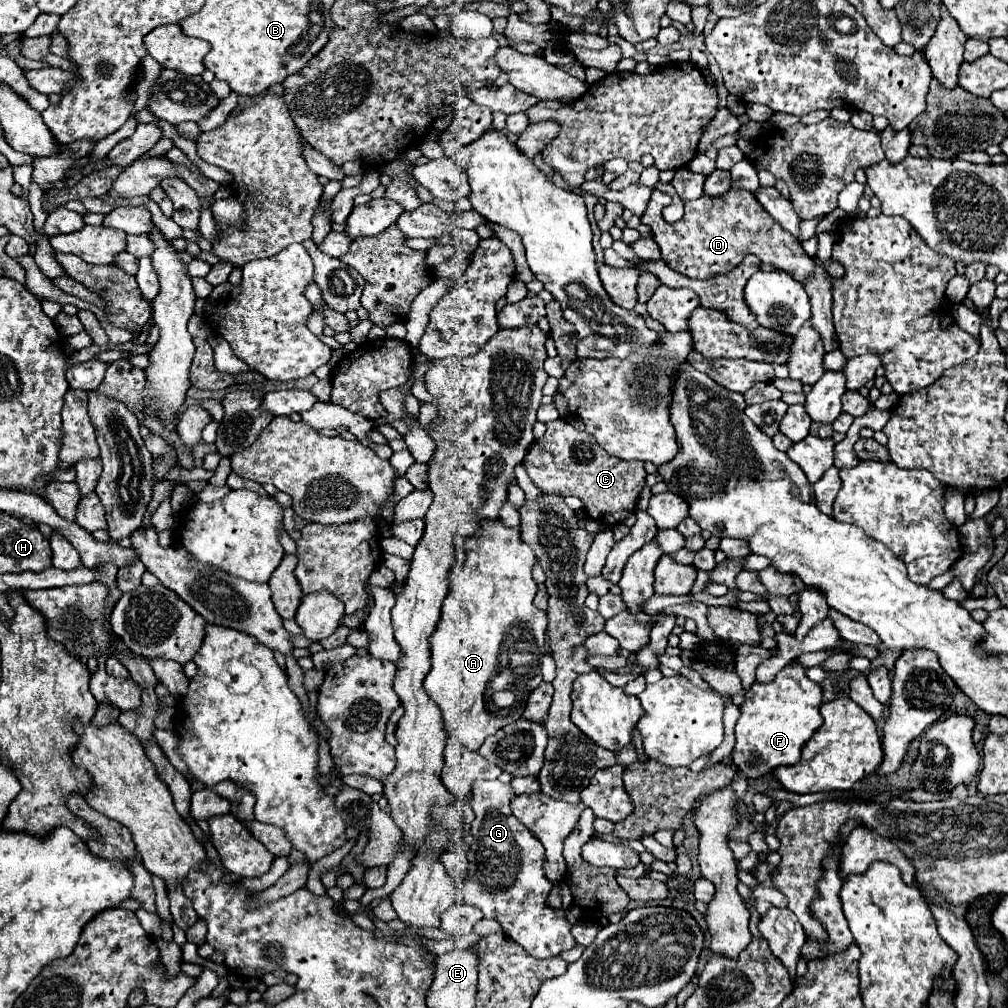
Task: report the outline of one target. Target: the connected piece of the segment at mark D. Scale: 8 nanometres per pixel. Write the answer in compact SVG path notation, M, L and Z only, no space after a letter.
M654 189L642 223L652 229L654 241L660 245L666 263L690 279L730 273L730 269L736 269L748 253L758 255L762 263L770 263L790 273L796 281L810 281L810 277L814 277L816 259L806 255L802 245L788 231L784 231L766 213L766 209L762 209L762 205L758 205L758 199L752 193L744 189L730 189L724 197L716 199L702 195L694 201L686 201L686 213L676 223L666 223L662 209L664 193Z

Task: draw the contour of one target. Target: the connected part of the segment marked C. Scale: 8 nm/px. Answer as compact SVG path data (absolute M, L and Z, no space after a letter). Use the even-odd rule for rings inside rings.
M562 419L552 421L546 427L544 437L532 443L524 459L524 469L534 485L542 493L558 493L562 497L574 495L582 499L584 511L604 527L614 527L630 517L636 511L636 503L644 487L644 463L612 457L598 445L598 441L594 441L590 433L576 431Z

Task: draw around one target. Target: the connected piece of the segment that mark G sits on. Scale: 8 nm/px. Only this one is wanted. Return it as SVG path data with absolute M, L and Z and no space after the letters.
M476 781L472 791L476 819L470 831L474 841L468 851L468 877L462 885L462 901L478 907L486 919L498 921L506 935L514 937L516 943L538 959L576 947L564 909L554 909L546 903L554 881L544 873L544 845L510 813L512 787L502 781Z

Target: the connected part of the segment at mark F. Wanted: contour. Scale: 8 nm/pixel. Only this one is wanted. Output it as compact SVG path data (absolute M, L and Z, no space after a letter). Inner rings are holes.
M796 659L786 665L770 683L752 683L740 705L740 719L736 723L736 745L732 761L746 777L762 777L778 765L794 765L800 761L802 745L822 725L820 705L822 687L806 677L806 667Z

